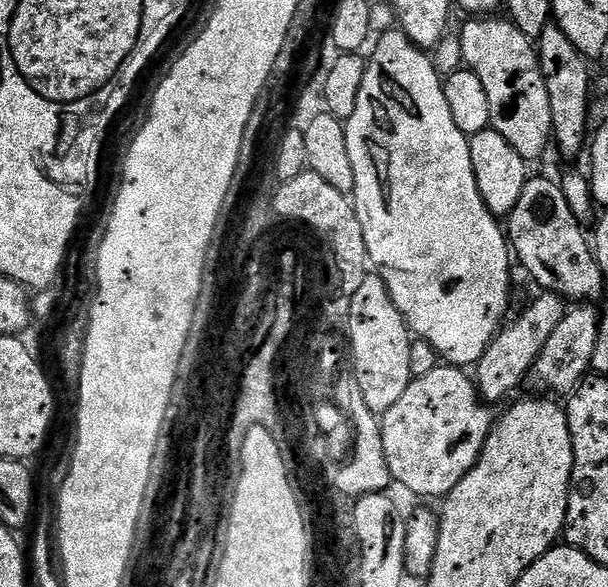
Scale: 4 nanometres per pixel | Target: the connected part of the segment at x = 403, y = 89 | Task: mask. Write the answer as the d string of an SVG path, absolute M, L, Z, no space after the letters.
M401 31L383 32L377 39L379 39L378 46L375 47L374 54L369 54L366 62L363 85L360 87L359 98L356 99L356 109L351 117L344 121L348 139L348 155L352 155L352 171L356 174L352 200L354 210L360 219L360 227L364 231L366 256L373 264L375 261L383 269L379 270L385 274L388 291L406 324L410 326L411 334L415 338L432 343L432 347L443 362L455 367L474 367L477 366L478 360L484 355L490 342L498 336L507 320L506 308L510 305L512 246L503 222L495 217L494 212L487 207L482 198L476 171L472 169L470 138L460 131L460 127L456 125L456 119L452 117L452 107L448 107L446 98L446 87L435 62L431 58L429 61L426 58L429 56Z

